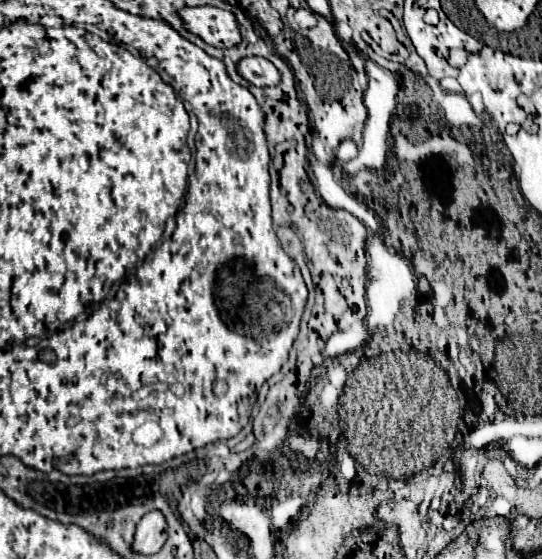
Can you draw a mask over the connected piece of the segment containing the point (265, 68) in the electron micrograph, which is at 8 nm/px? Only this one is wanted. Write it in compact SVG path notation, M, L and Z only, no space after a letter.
M245 57L239 61L239 73L255 87L267 87L267 85L279 85L281 73L277 67L267 61L265 57Z

